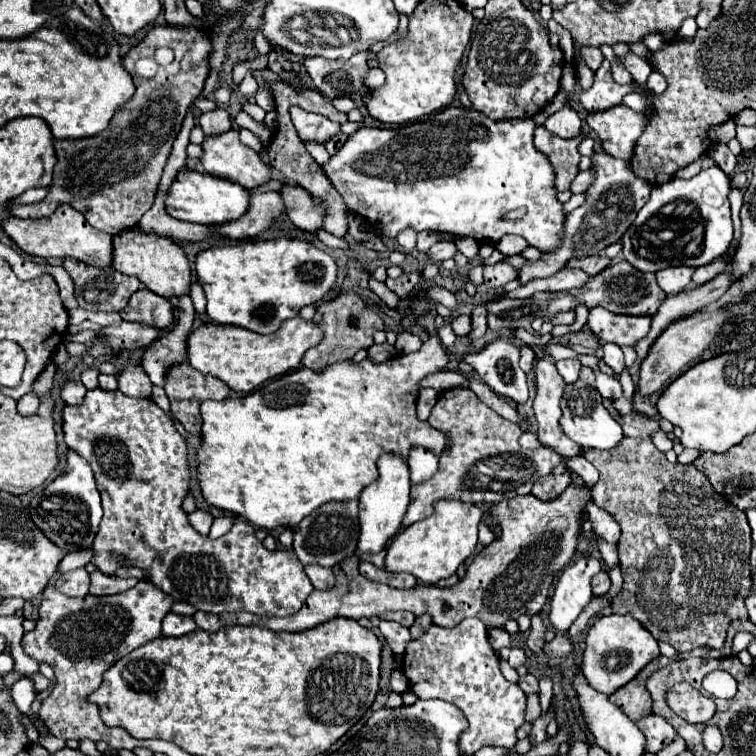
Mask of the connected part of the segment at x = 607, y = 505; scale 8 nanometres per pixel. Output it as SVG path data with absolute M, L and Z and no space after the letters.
M603 400L605 408L609 410L609 414L623 426L623 432L625 432L625 438L619 442L619 446L611 448L611 450L595 450L595 448L585 448L583 450L583 456L599 470L601 478L599 482L593 486L593 502L607 510L621 526L621 538L619 538L619 560L621 560L621 574L623 574L623 590L617 594L617 598L611 602L611 610L613 614L631 614L633 618L637 618L653 636L657 642L667 642L671 644L675 650L679 652L691 652L693 648L699 648L703 644L709 644L711 648L723 648L723 642L725 642L725 630L729 626L731 620L737 620L737 618L749 618L747 614L747 606L745 606L745 598L747 594L751 594L751 576L749 576L749 552L753 548L753 542L751 542L751 526L745 518L745 512L737 510L735 506L731 506L731 502L727 502L727 498L723 498L721 494L717 494L711 486L711 482L707 482L707 476L701 474L693 464L669 464L665 454L661 450L655 448L655 444L651 442L651 434L653 432L659 432L661 426L655 418L647 418L643 414L637 414L637 412L629 412L625 416L621 416L615 406L613 406L613 400Z

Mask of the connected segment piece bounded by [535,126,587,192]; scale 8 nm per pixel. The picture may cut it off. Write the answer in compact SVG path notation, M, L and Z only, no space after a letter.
M545 126L535 128L535 148L541 150L555 168L555 186L559 192L567 190L573 182L573 178L579 174L579 144L587 138L585 132L581 132L575 138L559 138L545 130Z

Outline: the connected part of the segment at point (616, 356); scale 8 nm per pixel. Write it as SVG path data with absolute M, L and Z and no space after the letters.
M603 344L603 360L607 366L611 366L615 370L615 374L619 376L621 370L625 368L625 362L623 362L623 350L615 344Z

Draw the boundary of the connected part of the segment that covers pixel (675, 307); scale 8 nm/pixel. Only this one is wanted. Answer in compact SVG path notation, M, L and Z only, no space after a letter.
M721 272L717 274L713 280L709 280L707 284L703 286L695 286L693 290L683 290L675 296L667 296L663 300L663 306L659 306L659 310L655 312L655 318L653 318L653 324L651 324L651 330L649 334L637 342L635 346L635 352L637 352L637 362L629 368L631 374L635 374L639 370L639 364L641 360L647 356L647 350L649 346L653 344L653 340L661 334L661 330L671 324L673 320L677 318L683 318L683 316L689 316L705 306L709 306L711 302L719 300L727 290L729 286L733 284L733 278L731 278L731 272Z

